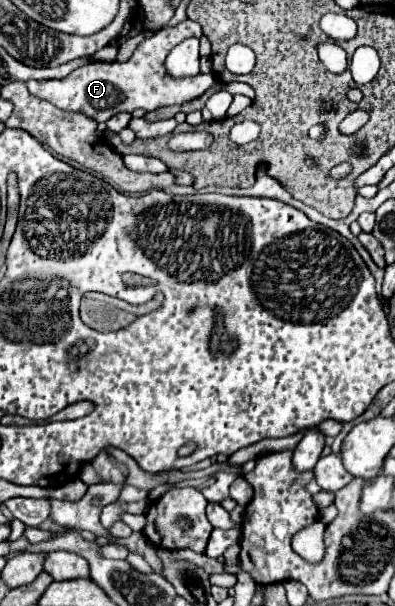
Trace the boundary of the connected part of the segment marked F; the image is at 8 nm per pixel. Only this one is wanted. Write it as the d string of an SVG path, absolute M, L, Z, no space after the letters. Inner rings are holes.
M184 20L172 28L162 28L154 32L154 36L140 42L134 56L128 62L90 62L78 70L74 70L70 76L62 80L30 80L26 86L30 94L38 96L40 100L46 100L60 110L68 112L80 112L96 122L106 122L114 114L128 112L132 114L136 109L146 112L154 111L161 107L182 105L200 94L204 94L216 78L212 74L198 74L190 78L172 78L168 76L168 70L164 66L166 56L170 50L180 44L186 38L200 38L202 28L200 24L192 20Z

